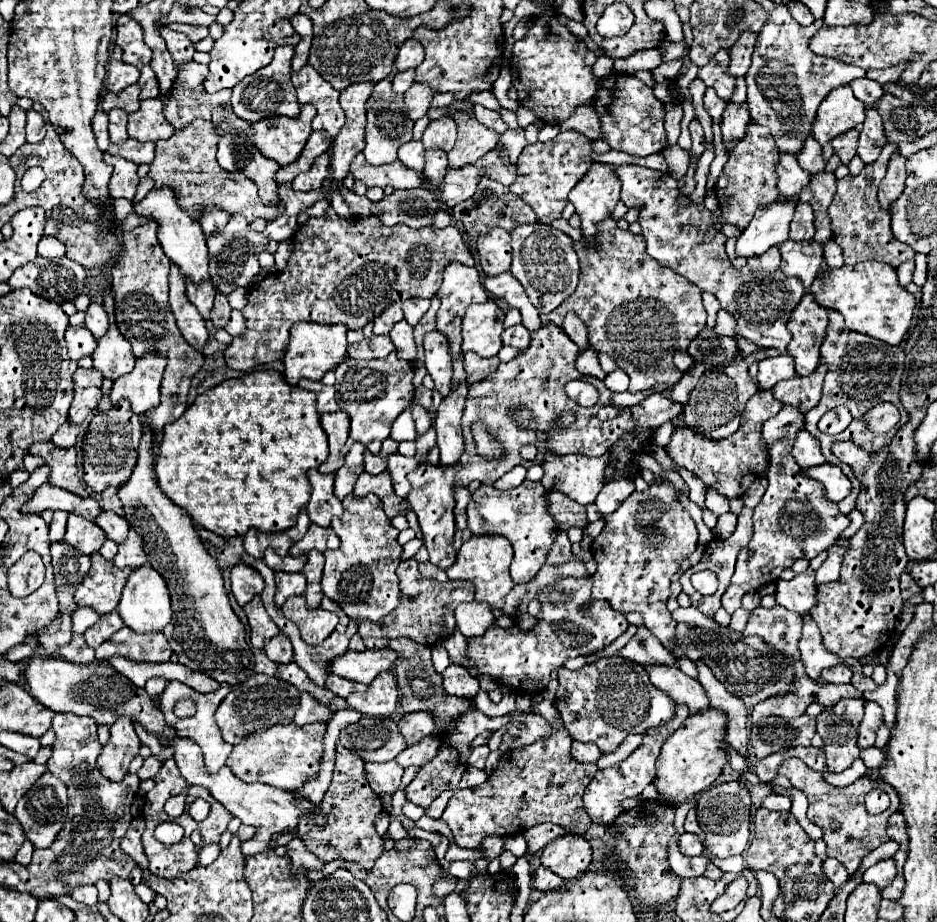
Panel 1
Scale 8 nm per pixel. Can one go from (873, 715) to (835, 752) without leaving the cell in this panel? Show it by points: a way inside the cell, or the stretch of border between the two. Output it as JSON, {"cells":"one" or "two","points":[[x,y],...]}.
{"cells":"two","points":[[861,750],[861,748],[859,748],[858,745],[858,729],[860,723],[862,722],[862,719],[864,718],[865,700]]}

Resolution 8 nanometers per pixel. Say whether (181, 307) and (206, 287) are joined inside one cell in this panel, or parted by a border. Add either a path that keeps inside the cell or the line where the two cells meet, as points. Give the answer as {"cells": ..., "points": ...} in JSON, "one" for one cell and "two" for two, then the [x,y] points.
{"cells":"two","points":[[185,280],[186,295],[188,296],[190,303],[194,304],[194,307],[196,307],[198,313],[200,313],[202,319],[206,322]]}

